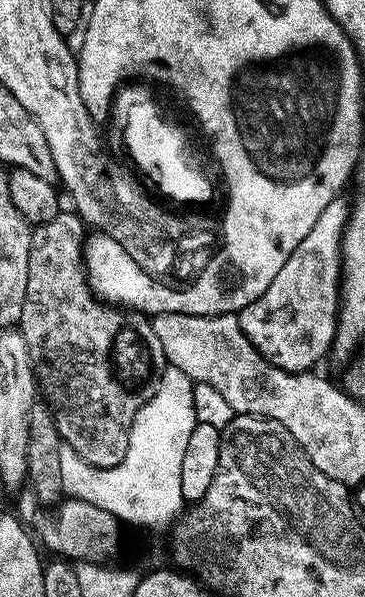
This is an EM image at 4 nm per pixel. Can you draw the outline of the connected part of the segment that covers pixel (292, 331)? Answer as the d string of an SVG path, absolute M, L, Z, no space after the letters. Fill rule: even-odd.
M333 199L323 213L319 213L319 221L311 225L311 233L299 241L299 249L287 257L287 265L275 273L275 281L267 285L267 289L251 305L239 312L241 328L245 336L255 345L255 349L268 363L274 363L284 371L309 373L326 354L330 354L333 339L337 336L337 316L341 306L341 237L346 208L341 208L342 200Z

